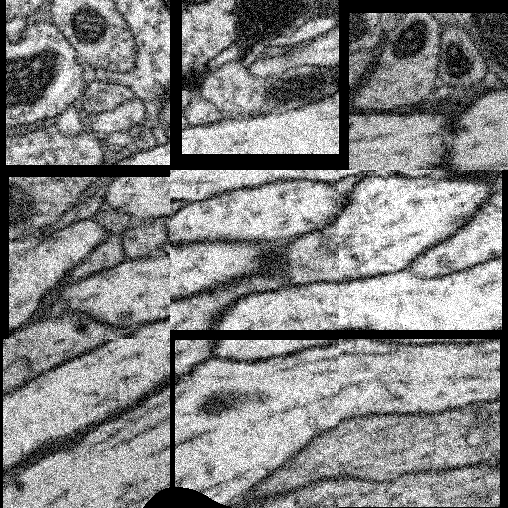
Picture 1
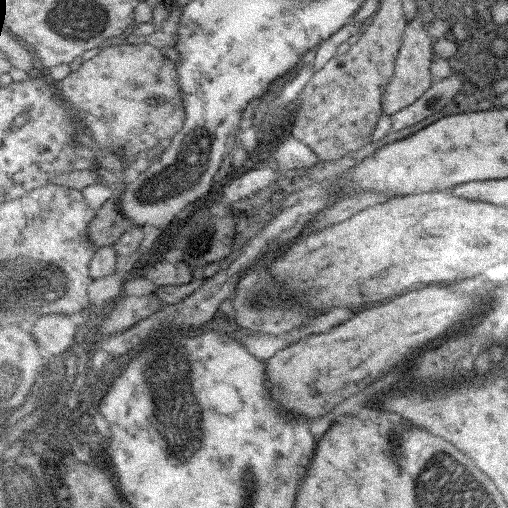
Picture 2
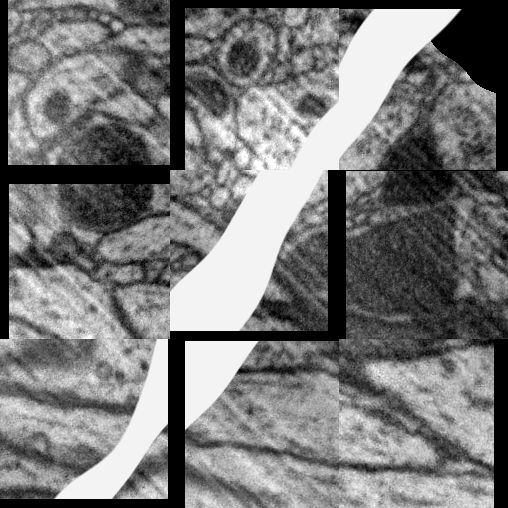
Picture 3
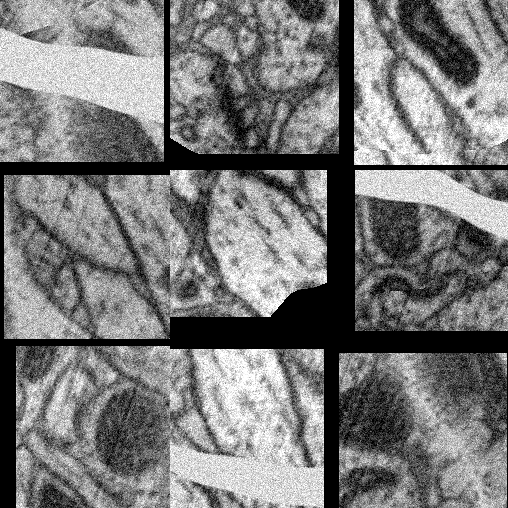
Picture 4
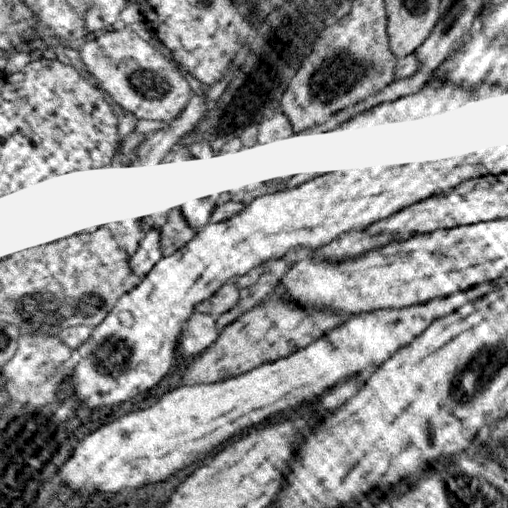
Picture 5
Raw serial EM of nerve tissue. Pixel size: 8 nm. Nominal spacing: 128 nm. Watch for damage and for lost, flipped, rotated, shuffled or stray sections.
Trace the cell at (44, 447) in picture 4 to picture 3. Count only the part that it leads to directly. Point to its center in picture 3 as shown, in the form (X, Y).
(132, 107)

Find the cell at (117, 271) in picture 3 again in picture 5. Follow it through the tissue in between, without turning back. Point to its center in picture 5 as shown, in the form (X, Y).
(203, 332)

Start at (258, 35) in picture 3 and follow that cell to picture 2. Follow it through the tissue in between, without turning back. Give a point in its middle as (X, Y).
(129, 96)

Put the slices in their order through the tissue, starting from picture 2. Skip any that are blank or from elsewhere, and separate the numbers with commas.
2, 5, 1, 4, 3

